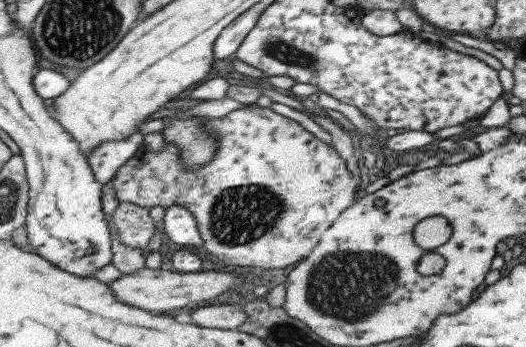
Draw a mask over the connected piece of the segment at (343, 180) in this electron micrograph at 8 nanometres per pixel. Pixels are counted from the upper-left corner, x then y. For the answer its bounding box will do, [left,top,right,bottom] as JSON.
[112,106,356,271]

